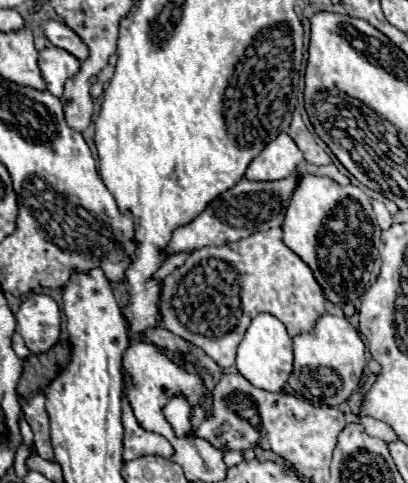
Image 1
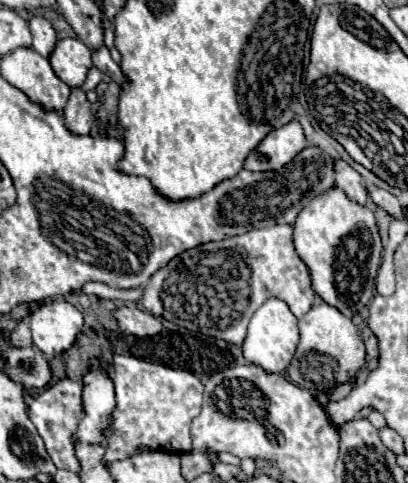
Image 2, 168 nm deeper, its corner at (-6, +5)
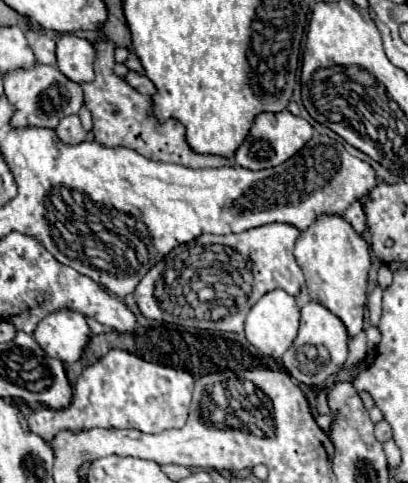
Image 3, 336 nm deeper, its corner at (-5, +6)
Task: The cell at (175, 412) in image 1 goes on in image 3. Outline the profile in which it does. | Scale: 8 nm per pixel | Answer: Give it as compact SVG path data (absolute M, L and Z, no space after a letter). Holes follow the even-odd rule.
M111 350L107 356L97 360L95 364L87 366L83 374L75 382L73 390L73 400L67 408L53 410L53 408L37 408L29 416L29 428L45 438L47 442L59 432L59 430L89 430L95 426L101 428L137 428L147 434L157 434L169 428L183 428L187 422L187 412L191 404L191 394L193 394L193 376L185 370L175 370L169 366L153 364L147 362L135 354L129 354L125 350Z

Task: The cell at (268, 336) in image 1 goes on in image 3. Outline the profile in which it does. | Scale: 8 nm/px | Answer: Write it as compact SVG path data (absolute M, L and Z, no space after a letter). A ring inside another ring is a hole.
M271 290L263 294L263 298L251 308L245 320L245 334L247 340L265 356L281 358L283 352L293 344L299 328L299 306L293 296L289 296L285 290Z

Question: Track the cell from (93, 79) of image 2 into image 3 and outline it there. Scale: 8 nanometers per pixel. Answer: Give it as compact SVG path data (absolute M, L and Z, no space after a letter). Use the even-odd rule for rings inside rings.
M35 64L29 70L15 70L5 74L5 96L13 106L11 128L39 126L39 128L57 128L63 116L77 114L83 106L83 90L77 82L71 82L53 66Z

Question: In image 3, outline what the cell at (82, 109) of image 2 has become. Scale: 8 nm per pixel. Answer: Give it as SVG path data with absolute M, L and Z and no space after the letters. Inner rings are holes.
M67 116L59 122L59 126L55 128L55 132L59 134L59 140L67 146L75 146L79 142L85 140L85 130L81 126L79 116Z

